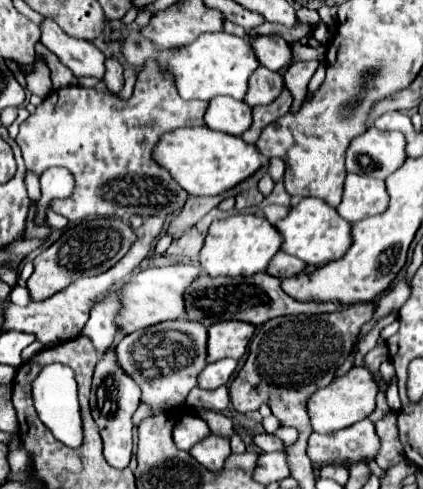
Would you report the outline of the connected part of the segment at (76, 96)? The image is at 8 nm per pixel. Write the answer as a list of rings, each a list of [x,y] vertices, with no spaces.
[[[148,60],[142,70],[138,72],[138,80],[136,80],[136,86],[134,86],[134,94],[124,100],[120,98],[118,94],[114,92],[98,92],[96,88],[82,88],[82,86],[68,86],[68,88],[58,88],[58,90],[52,90],[48,94],[48,98],[36,108],[34,114],[30,114],[30,118],[26,122],[20,124],[20,134],[16,138],[20,150],[22,150],[22,156],[24,156],[24,162],[26,162],[26,168],[36,172],[36,174],[42,174],[46,168],[50,166],[64,166],[68,168],[74,178],[76,178],[76,188],[74,188],[74,194],[66,200],[54,200],[52,202],[52,208],[62,214],[64,218],[68,220],[82,220],[86,216],[104,216],[104,218],[128,218],[132,214],[138,214],[138,216],[168,216],[168,214],[176,214],[182,210],[182,204],[186,204],[188,200],[188,192],[184,192],[184,188],[178,186],[178,182],[170,176],[170,172],[166,172],[166,168],[158,166],[152,158],[152,150],[154,146],[158,144],[160,136],[166,134],[166,132],[172,132],[176,128],[186,128],[186,126],[204,126],[204,114],[206,114],[206,102],[202,100],[182,100],[174,88],[174,76],[170,76],[170,72],[162,70],[158,64],[154,64],[154,60]]]

